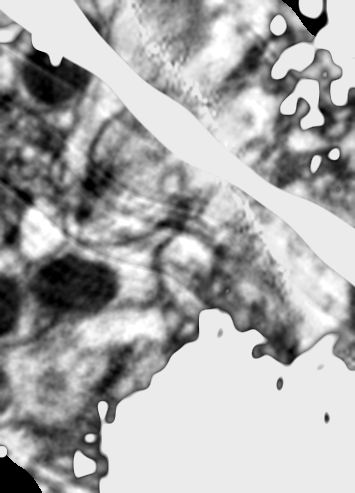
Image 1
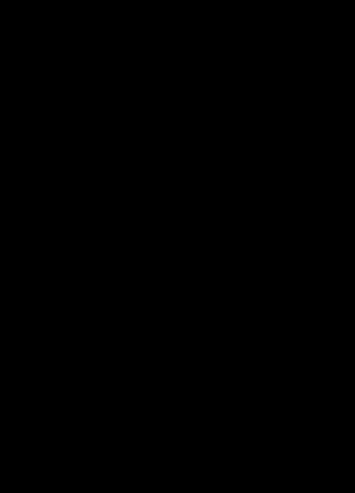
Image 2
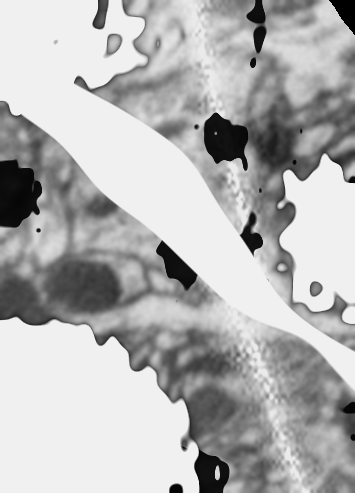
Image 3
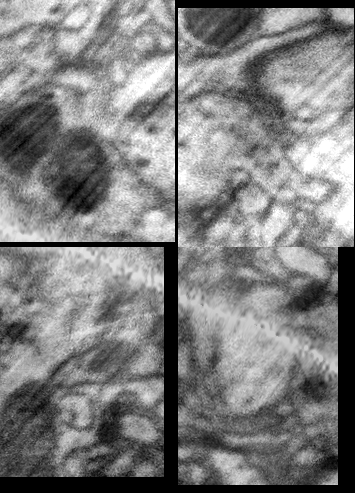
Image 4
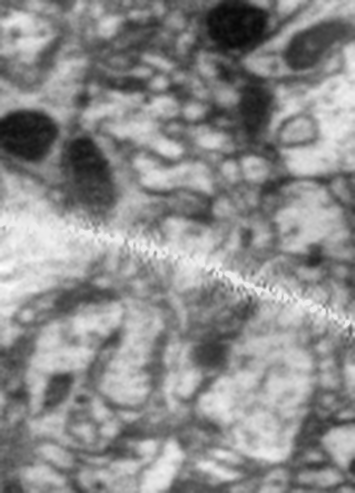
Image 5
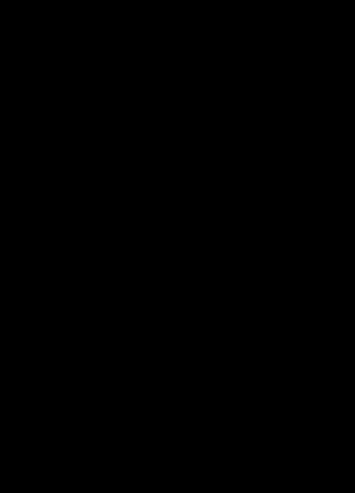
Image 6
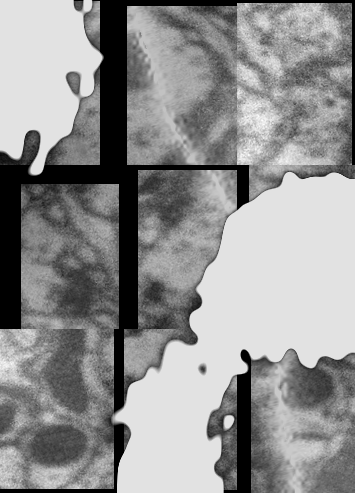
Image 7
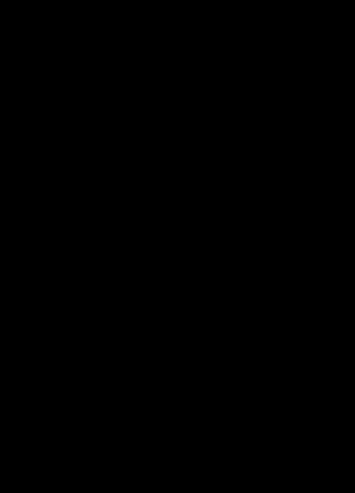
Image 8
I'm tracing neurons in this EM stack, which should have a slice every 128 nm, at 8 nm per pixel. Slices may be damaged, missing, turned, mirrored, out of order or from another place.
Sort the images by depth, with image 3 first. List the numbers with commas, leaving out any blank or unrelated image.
3, 4, 1, 5, 7

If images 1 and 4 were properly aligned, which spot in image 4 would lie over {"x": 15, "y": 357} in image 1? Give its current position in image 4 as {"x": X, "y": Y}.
{"x": 5, "y": 189}

